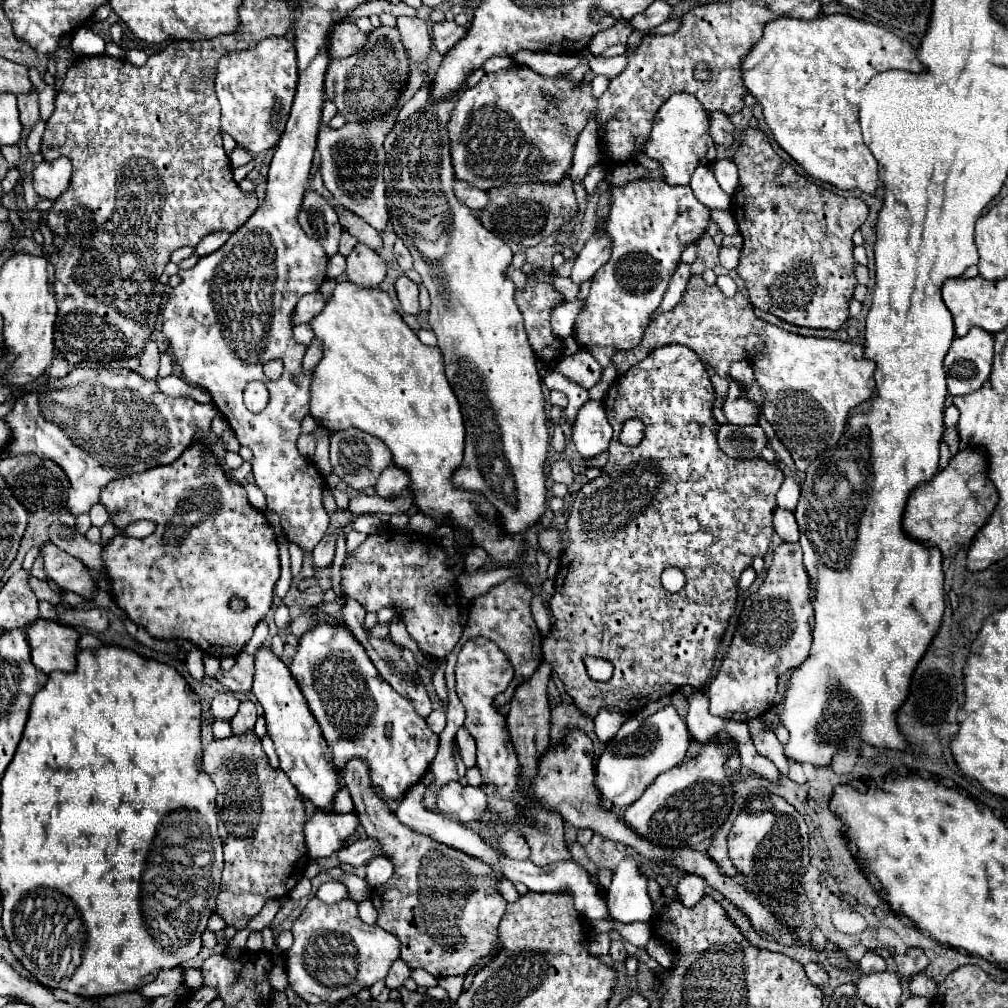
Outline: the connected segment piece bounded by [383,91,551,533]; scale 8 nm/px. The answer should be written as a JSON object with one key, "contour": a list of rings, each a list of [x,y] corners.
{"contour":[[[457,91],[451,99],[427,101],[427,105],[413,117],[403,123],[397,121],[385,139],[387,163],[383,179],[387,185],[387,207],[393,231],[409,247],[415,271],[421,275],[423,285],[429,291],[429,325],[439,339],[439,349],[445,359],[445,373],[449,385],[459,397],[465,419],[465,459],[461,469],[453,475],[453,481],[457,487],[483,493],[501,513],[507,533],[523,533],[531,529],[547,509],[545,461],[551,437],[545,415],[543,381],[537,373],[537,359],[527,341],[523,317],[515,305],[515,285],[507,277],[507,267],[511,265],[513,253],[507,243],[487,231],[479,219],[457,201],[451,189],[455,175],[447,141],[447,123],[461,93],[463,91]]]}

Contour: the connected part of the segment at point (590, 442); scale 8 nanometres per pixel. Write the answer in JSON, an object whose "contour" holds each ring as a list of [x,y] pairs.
{"contour":[[[587,401],[573,425],[573,441],[583,459],[597,457],[607,451],[613,437],[613,427],[607,421],[605,409],[599,401]]]}

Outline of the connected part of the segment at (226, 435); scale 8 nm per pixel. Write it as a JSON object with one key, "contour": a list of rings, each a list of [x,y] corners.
{"contour":[[[231,428],[224,431],[221,435],[222,441],[227,451],[238,452],[241,445]]]}

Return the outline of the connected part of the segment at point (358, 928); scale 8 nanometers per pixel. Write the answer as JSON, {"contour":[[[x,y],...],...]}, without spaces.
{"contour":[[[313,897],[303,909],[301,917],[293,925],[293,947],[291,947],[291,987],[295,991],[305,991],[303,1001],[317,1003],[337,1003],[351,995],[357,995],[361,989],[371,987],[375,981],[385,979],[393,961],[399,959],[399,939],[395,935],[383,931],[377,925],[365,925],[359,919],[355,901],[341,901],[335,905],[327,905]]]}

